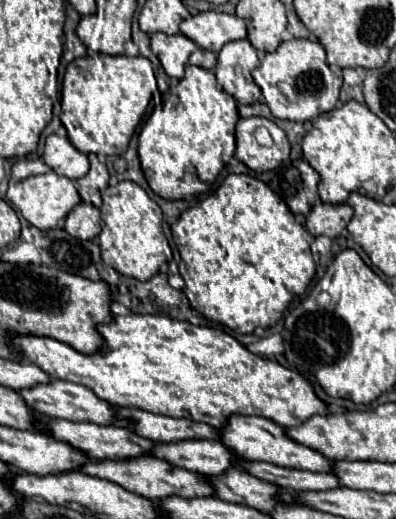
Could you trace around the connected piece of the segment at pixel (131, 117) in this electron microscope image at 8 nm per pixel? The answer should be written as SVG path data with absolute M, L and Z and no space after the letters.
M95 55L95 57L81 57L73 59L65 71L63 77L63 99L61 99L61 123L67 129L69 141L73 147L81 153L95 153L95 155L123 155L127 151L129 139L139 125L147 105L156 101L162 102L154 70L151 69L151 61L145 57L127 57L127 55Z

